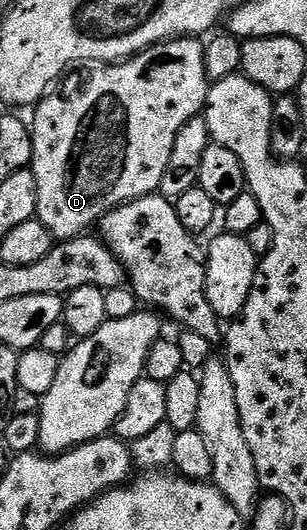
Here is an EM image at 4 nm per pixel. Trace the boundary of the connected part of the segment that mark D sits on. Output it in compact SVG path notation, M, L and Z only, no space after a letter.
M175 38L173 42L162 42L158 46L149 46L147 50L140 54L135 54L133 58L126 59L125 62L116 62L113 64L102 64L97 68L82 68L77 72L70 72L61 79L62 94L51 92L37 103L33 111L34 122L32 118L32 148L34 149L34 179L36 180L36 196L38 197L37 221L48 228L48 232L56 240L65 240L68 238L81 238L87 232L99 225L106 215L111 214L125 202L134 202L138 198L145 198L147 194L155 193L164 180L164 168L168 168L168 156L172 156L172 144L176 144L176 132L184 128L188 120L199 117L203 113L206 105L206 93L210 91L212 85L206 76L204 68L205 45L198 38Z

